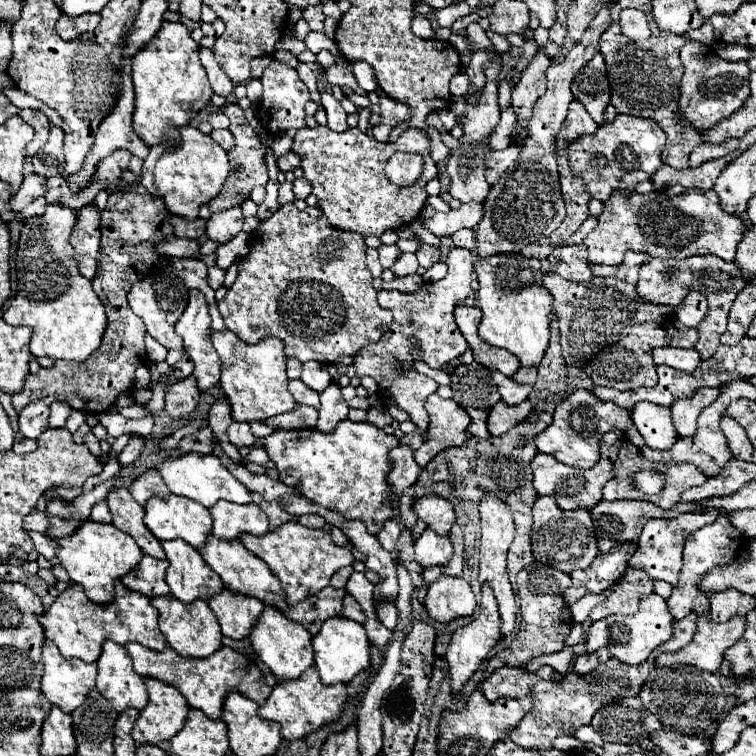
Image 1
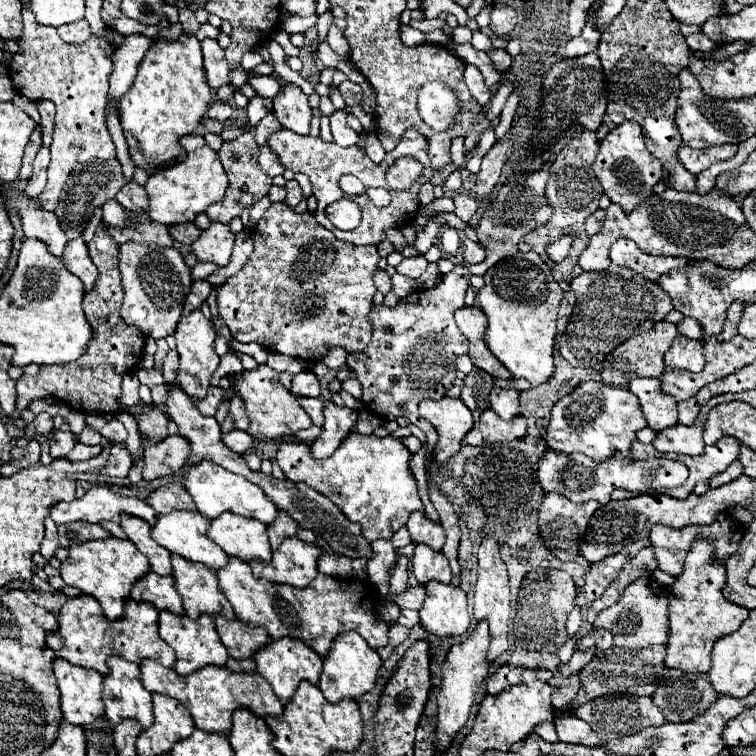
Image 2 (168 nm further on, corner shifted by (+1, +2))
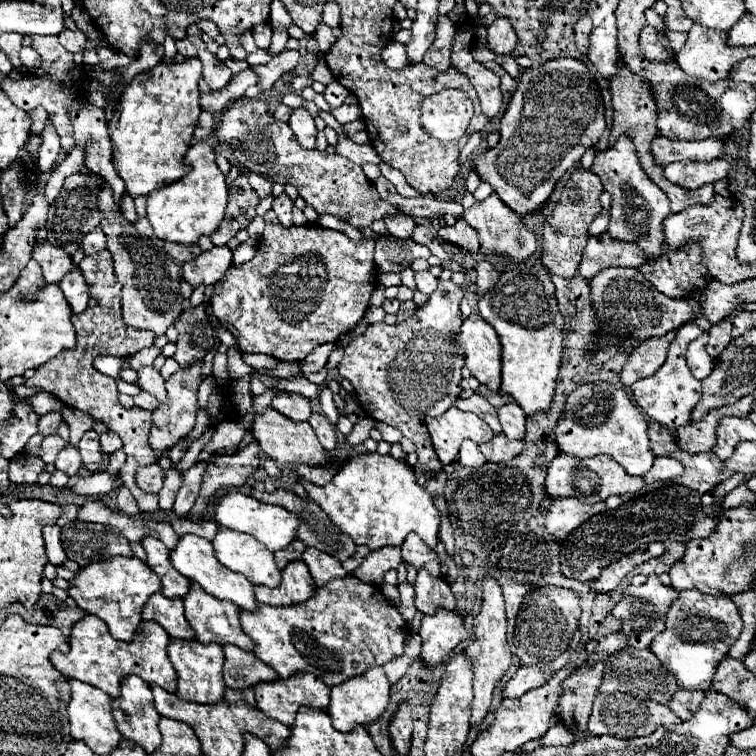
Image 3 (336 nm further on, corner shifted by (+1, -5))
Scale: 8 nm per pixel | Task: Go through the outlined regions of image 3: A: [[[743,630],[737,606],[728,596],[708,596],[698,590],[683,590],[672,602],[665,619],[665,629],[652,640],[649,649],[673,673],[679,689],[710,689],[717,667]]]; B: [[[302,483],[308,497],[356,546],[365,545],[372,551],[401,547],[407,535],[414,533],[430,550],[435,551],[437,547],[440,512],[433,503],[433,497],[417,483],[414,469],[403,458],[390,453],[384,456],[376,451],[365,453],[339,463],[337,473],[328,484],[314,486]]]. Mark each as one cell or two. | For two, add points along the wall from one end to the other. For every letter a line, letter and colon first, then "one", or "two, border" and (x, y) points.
A: one
B: one

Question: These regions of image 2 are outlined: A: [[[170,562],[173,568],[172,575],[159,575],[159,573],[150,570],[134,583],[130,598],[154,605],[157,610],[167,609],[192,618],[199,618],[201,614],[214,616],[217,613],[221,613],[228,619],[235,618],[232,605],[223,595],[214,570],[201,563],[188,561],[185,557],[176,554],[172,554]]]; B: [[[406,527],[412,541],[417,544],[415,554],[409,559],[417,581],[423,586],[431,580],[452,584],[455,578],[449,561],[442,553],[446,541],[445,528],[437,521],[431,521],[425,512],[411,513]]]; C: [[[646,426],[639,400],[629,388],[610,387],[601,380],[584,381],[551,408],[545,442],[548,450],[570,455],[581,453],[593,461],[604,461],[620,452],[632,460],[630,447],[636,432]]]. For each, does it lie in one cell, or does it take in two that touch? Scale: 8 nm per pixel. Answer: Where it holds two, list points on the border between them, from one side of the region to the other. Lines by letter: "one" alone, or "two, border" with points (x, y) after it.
A: two, border (172, 573), (173, 587), (181, 598), (184, 613)
B: two, border (417, 544), (424, 542), (432, 548), (441, 551)
C: one

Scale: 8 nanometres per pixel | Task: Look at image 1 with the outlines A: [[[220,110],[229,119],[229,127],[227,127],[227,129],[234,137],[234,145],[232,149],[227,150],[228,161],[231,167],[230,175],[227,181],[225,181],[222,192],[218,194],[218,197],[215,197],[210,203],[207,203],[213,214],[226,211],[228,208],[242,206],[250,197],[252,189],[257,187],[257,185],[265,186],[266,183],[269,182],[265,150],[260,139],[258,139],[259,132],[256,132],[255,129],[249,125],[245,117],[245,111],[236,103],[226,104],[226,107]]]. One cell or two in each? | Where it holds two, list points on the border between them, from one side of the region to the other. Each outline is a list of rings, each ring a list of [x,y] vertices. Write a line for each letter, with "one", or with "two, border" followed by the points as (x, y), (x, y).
A: one

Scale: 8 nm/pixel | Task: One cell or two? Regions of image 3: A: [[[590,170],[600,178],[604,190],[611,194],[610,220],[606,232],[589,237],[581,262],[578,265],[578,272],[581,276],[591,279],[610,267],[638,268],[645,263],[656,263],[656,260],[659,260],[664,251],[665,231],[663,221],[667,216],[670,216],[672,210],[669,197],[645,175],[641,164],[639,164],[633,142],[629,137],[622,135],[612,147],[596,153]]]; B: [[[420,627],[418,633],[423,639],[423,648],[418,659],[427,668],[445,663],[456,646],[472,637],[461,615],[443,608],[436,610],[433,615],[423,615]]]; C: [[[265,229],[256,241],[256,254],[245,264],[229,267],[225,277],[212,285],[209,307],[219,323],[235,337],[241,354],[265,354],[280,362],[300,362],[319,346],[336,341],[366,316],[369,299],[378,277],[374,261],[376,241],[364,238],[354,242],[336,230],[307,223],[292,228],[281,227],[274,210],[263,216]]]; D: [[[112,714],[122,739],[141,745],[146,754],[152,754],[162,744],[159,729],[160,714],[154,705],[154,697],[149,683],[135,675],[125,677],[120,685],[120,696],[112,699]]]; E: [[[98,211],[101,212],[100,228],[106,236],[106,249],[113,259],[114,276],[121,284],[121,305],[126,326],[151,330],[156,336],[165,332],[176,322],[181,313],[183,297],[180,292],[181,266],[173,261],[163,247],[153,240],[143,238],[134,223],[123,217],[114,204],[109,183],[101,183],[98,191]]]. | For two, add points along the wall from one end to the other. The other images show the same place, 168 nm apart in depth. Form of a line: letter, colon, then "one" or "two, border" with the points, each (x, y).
A: two, border (605, 234), (611, 238), (634, 243), (648, 262)
B: one
C: one
D: one
E: one

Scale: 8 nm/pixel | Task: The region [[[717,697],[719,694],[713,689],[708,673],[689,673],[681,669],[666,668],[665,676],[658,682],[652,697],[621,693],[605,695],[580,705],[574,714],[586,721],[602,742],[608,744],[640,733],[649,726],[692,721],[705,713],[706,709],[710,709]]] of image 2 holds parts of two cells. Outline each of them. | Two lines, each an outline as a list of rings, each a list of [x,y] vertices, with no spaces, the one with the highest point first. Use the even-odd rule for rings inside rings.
[[[666,668],[665,676],[658,682],[651,699],[661,710],[666,723],[678,724],[692,721],[710,709],[719,694],[713,689],[708,673],[689,673],[681,669]]]
[[[621,693],[605,695],[588,701],[588,703],[580,705],[574,714],[586,721],[604,744],[640,733],[649,726],[666,723],[661,710],[654,705],[651,697]]]

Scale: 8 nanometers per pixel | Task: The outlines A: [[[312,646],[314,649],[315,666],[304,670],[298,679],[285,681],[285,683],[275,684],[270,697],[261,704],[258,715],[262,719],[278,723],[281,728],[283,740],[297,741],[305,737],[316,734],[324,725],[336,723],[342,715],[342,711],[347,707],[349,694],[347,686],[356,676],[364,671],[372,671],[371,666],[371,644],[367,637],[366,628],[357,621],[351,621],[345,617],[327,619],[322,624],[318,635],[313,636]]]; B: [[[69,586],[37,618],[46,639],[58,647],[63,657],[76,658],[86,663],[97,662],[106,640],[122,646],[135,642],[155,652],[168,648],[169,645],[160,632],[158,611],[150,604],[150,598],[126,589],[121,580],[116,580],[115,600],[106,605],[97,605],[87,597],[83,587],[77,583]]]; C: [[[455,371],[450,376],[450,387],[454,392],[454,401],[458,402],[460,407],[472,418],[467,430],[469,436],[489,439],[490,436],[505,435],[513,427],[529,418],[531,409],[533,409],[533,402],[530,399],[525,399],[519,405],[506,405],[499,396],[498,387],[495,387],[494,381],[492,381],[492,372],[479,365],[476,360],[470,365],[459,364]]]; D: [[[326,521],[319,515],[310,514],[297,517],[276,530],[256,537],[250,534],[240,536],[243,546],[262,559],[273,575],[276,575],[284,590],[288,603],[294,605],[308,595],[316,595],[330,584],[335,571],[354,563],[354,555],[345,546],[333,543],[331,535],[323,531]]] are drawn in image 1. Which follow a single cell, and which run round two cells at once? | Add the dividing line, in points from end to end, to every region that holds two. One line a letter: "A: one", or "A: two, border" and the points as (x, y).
A: two, border (315, 666), (318, 677), (326, 685), (336, 682), (343, 682), (347, 685)
B: one
C: two, border (501, 400), (487, 415), (486, 427), (490, 435)
D: two, border (296, 520), (310, 528), (321, 529)

